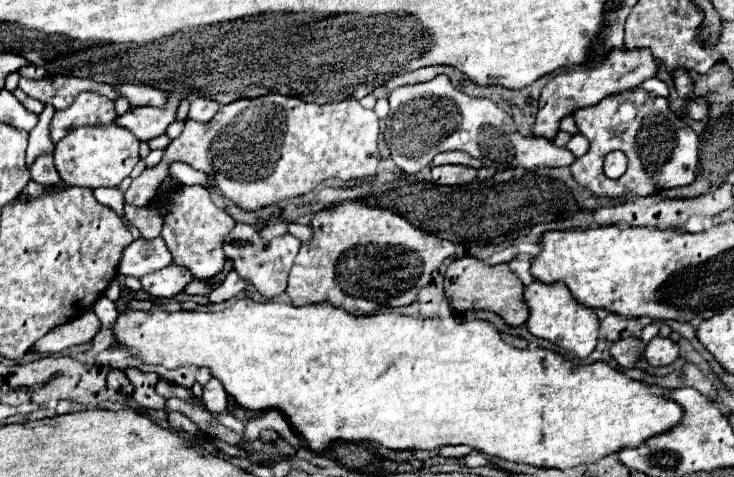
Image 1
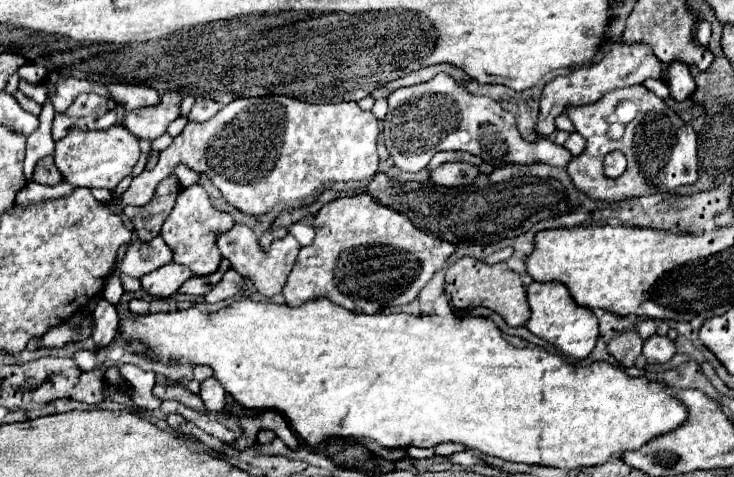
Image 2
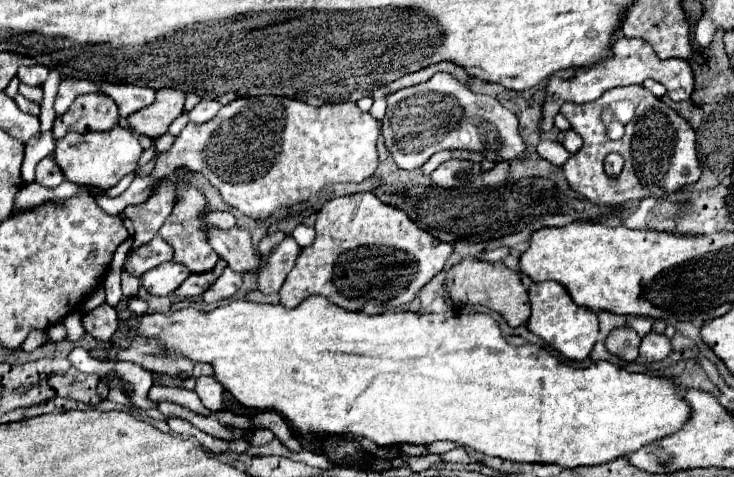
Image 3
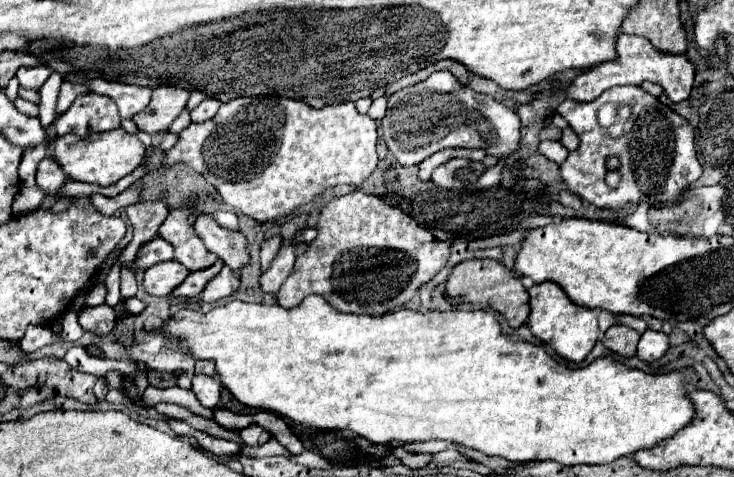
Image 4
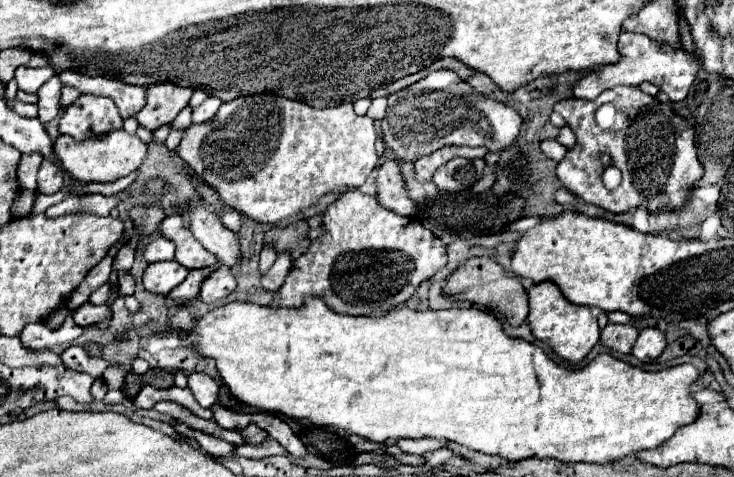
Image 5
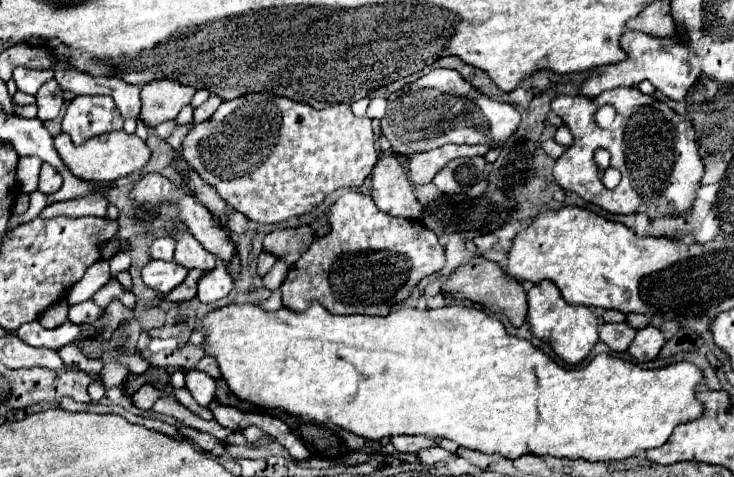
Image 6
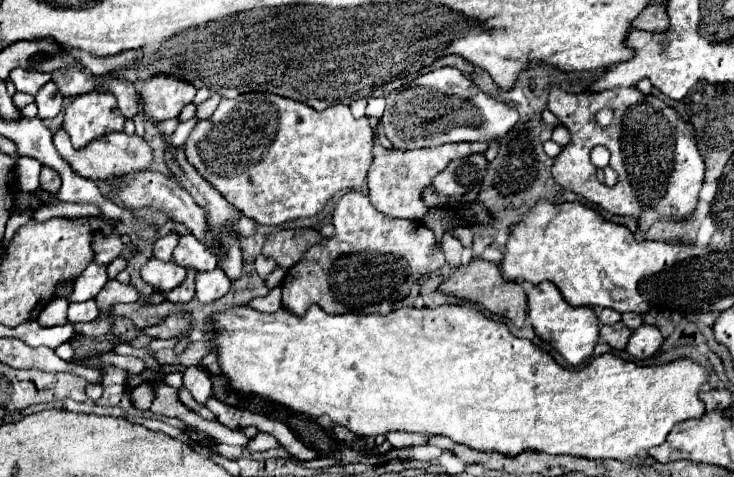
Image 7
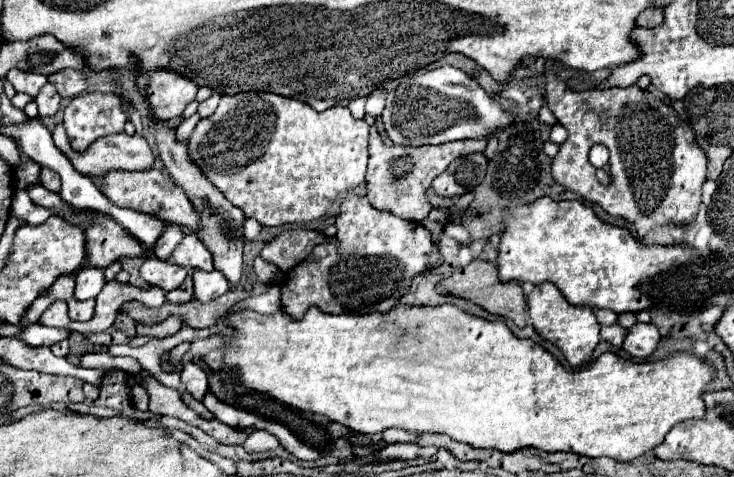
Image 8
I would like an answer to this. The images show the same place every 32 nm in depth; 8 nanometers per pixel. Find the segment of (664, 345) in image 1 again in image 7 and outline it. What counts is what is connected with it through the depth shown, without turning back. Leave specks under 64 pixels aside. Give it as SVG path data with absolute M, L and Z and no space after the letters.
M644 324L638 330L634 330L632 338L628 340L626 352L638 360L648 360L660 350L662 342L664 342L664 336L660 334L660 330L656 326Z

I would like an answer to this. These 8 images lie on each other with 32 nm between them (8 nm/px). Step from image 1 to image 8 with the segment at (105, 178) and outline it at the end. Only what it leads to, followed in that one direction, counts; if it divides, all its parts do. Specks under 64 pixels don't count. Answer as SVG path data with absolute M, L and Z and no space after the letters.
M62 124L56 126L56 130L52 132L52 136L54 136L56 148L62 150L64 156L72 162L72 166L74 166L80 174L84 174L84 176L104 176L104 174L110 172L110 170L124 170L124 172L148 170L148 168L152 168L152 164L154 164L154 152L152 152L152 148L150 148L148 142L146 142L142 136L138 136L138 134L128 136L128 134L122 132L122 134L104 136L104 138L92 142L90 148L84 150L84 152L72 150L72 146L70 146L70 142L68 142L68 136L66 136L66 130L64 130Z

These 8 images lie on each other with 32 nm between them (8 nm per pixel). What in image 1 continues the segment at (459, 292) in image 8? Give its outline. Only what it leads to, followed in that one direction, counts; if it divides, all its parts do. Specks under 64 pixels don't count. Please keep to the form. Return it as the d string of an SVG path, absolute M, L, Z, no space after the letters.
M464 256L464 258L454 260L446 268L446 274L444 274L444 294L446 294L448 302L452 304L452 308L456 312L490 310L490 312L498 314L508 326L522 326L530 316L528 306L524 304L522 292L524 292L524 284L508 268L508 264L490 266L490 264L482 262L482 260Z

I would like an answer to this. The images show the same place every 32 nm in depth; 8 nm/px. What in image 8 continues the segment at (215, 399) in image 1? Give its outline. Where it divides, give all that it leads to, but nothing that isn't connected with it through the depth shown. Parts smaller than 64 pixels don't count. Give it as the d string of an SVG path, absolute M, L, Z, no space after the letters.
M184 364L180 376L182 376L182 388L202 402L204 396L210 392L206 372L198 364Z

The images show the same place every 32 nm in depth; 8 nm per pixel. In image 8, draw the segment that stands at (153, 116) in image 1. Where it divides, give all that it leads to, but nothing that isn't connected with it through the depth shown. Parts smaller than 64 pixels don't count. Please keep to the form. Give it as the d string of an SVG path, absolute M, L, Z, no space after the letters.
M154 70L140 86L148 98L148 110L156 120L180 116L198 92L192 80L182 80L182 76L168 70Z

